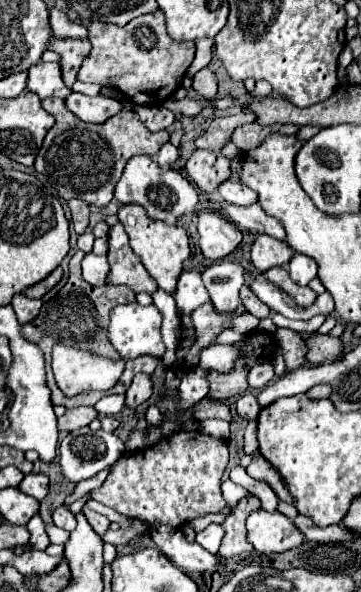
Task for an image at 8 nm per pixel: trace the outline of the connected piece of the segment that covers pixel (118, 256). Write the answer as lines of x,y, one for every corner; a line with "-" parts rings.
122,223
110,227
108,247
110,247
108,249
110,273
106,277
108,285
126,285
134,293
148,293
148,295
156,293
158,285
144,269
142,259
132,251

